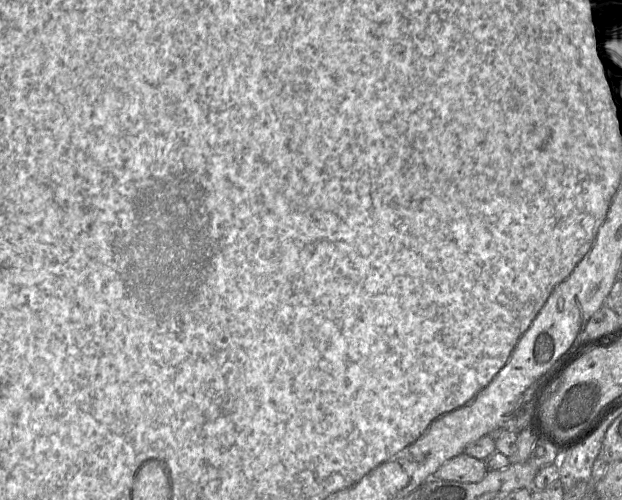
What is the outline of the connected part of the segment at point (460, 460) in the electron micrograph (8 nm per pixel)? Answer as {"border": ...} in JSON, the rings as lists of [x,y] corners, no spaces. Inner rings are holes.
{"border":[[[465,452],[447,460],[432,475],[440,480],[458,482],[479,482],[488,468],[484,460],[472,457]]]}

